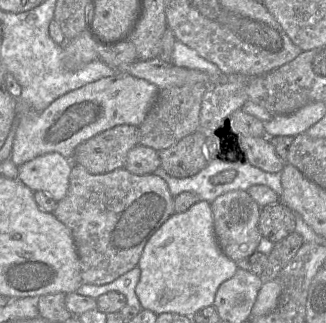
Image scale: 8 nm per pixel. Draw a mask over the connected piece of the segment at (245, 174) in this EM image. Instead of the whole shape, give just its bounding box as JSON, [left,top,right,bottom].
[153,142,282,203]

